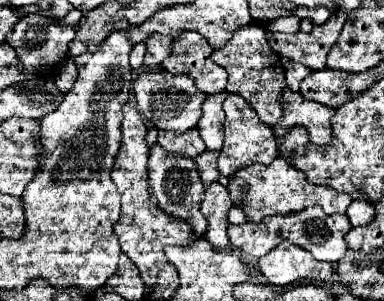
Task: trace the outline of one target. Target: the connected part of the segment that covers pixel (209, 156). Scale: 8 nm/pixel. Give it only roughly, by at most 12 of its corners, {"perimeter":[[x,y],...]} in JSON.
{"perimeter":[[203,151],[195,157],[205,187],[219,179],[219,151]]}

